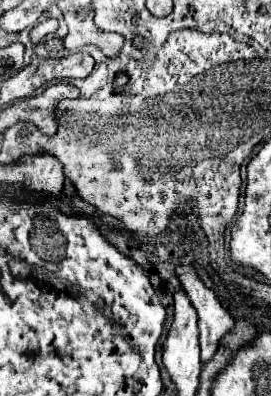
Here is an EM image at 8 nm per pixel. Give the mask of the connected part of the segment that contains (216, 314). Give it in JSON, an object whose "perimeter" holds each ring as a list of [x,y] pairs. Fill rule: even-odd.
{"perimeter":[[[187,254],[181,260],[181,264],[177,266],[177,274],[179,274],[181,284],[185,288],[185,294],[189,296],[189,300],[191,300],[193,308],[197,310],[197,316],[199,316],[201,362],[205,364],[215,356],[221,338],[231,332],[235,322],[233,322],[231,314],[221,306],[215,292],[209,290],[199,280],[199,276],[195,274],[191,262],[193,262],[193,254]]]}

